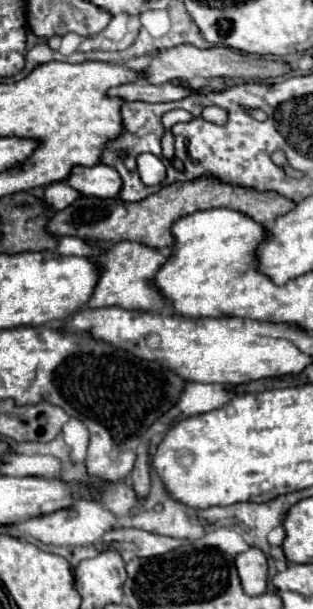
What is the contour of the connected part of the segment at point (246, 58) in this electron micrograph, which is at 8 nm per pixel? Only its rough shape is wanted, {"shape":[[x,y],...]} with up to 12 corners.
{"shape":[[180,45],[154,55],[150,83],[192,77],[270,79],[286,61],[256,59],[230,47]]}

